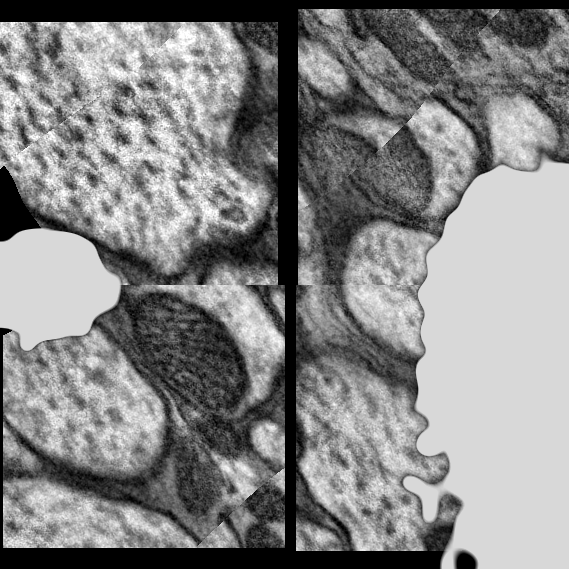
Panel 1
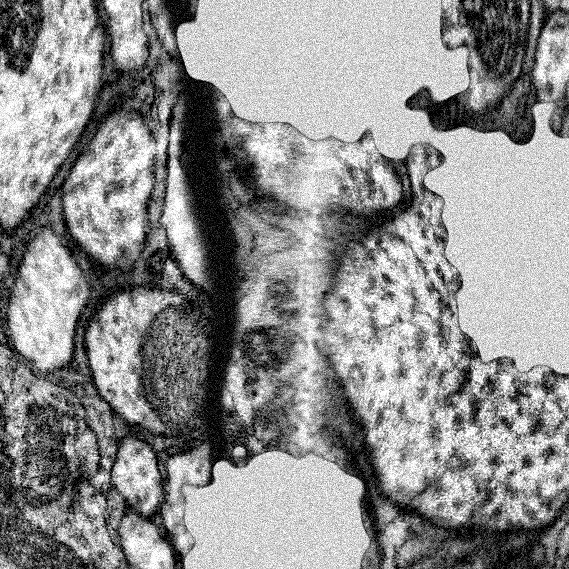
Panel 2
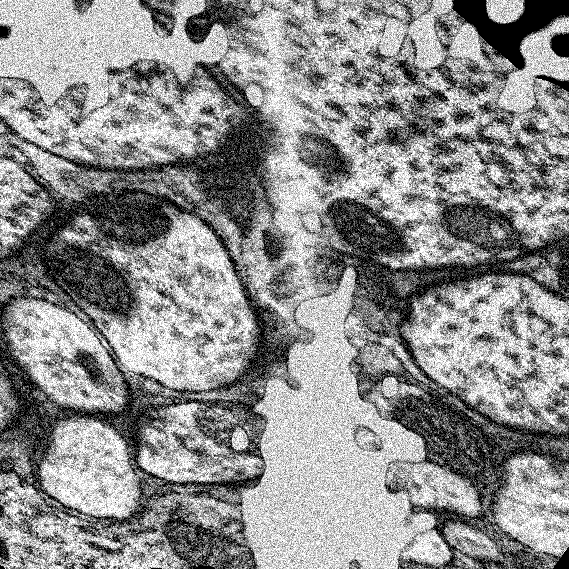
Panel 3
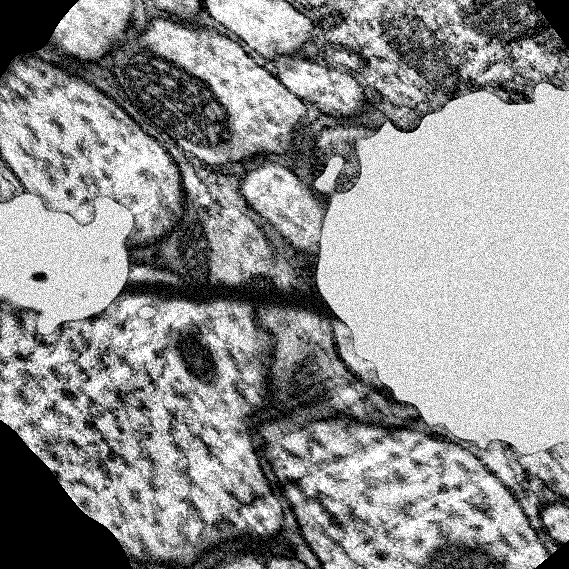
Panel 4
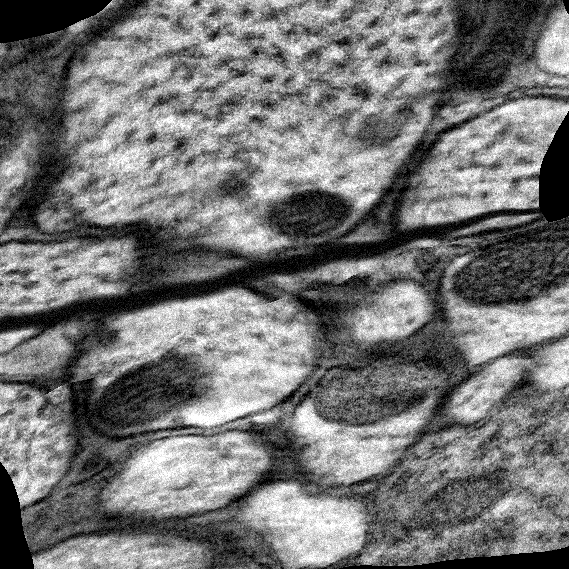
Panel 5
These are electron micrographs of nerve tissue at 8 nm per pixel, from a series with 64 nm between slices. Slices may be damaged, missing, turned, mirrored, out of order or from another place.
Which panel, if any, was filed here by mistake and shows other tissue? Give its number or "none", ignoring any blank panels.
none

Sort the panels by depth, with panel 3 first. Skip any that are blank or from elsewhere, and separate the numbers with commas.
3, 4, 5, 1, 2

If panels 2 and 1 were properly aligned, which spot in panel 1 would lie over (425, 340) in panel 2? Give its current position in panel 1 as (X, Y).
(111, 59)

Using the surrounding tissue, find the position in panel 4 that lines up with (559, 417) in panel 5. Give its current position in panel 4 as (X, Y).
(309, 0)

